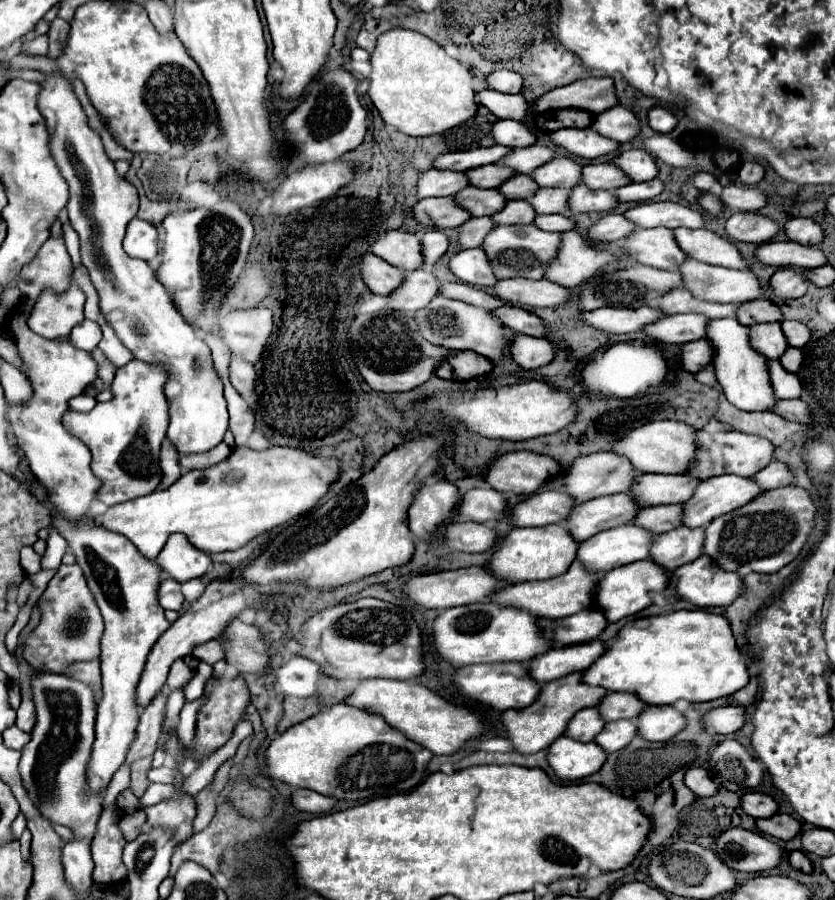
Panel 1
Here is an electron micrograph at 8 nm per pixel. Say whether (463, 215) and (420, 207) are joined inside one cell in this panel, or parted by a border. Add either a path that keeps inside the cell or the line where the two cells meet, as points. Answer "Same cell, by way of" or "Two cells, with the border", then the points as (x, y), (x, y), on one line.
Same cell, by way of (434, 208)

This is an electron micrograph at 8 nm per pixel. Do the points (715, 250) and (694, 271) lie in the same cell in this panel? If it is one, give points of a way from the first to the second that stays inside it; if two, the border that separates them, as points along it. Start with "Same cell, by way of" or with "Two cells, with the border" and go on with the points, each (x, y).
Two cells, with the border (688, 257), (694, 258), (696, 261), (704, 262), (708, 265), (720, 266), (723, 268), (732, 268), (735, 270), (744, 270), (749, 268)

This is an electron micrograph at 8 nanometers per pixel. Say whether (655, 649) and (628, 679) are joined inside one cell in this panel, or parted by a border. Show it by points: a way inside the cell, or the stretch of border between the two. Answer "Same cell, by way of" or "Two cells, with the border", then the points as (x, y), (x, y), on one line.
Same cell, by way of (631, 671)

